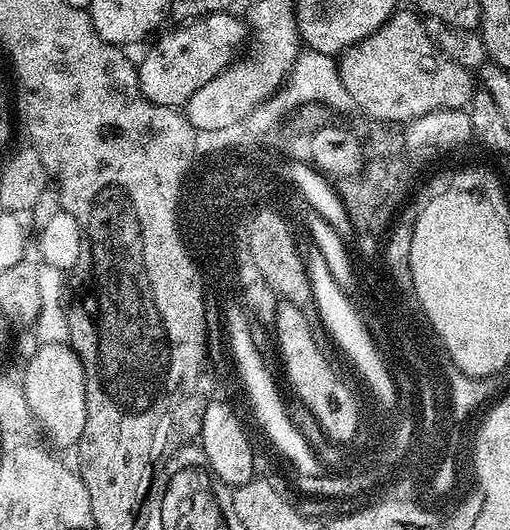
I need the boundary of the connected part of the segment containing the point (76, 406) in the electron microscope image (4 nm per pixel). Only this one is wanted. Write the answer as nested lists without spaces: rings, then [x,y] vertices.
[[[69,343],[42,344],[39,352],[27,359],[23,374],[22,388],[26,395],[30,414],[37,427],[46,431],[46,436],[54,440],[58,448],[73,449],[80,434],[84,434],[86,417],[86,375],[80,358]]]

